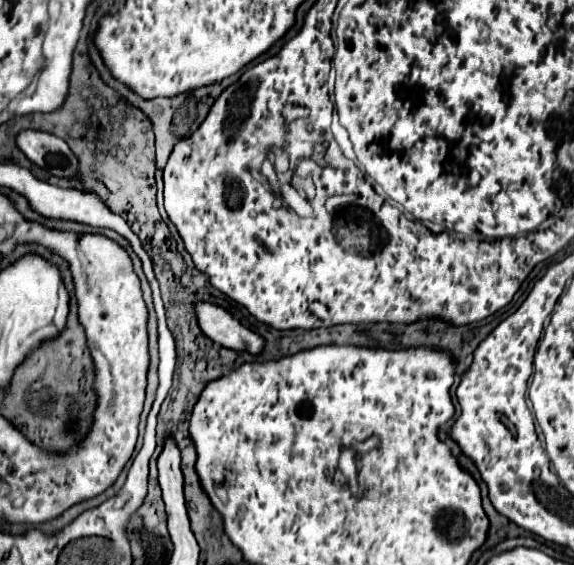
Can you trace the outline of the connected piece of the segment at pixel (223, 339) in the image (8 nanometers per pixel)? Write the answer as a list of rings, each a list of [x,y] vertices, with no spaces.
[[[197,303],[197,319],[201,331],[221,347],[261,355],[265,339],[245,329],[229,311],[211,303]]]

